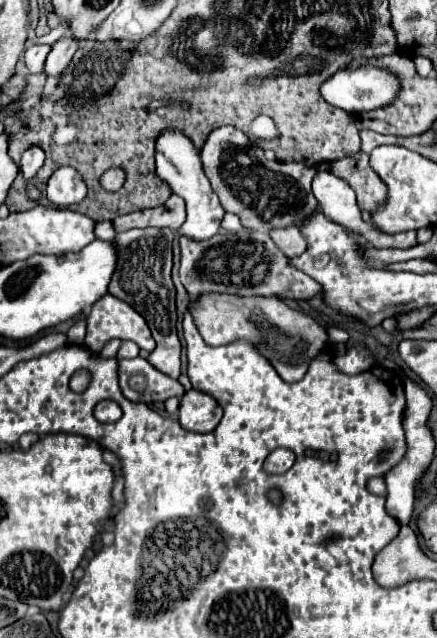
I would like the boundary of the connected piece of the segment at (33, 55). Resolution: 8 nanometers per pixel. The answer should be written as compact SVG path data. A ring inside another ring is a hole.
M34 44L25 50L23 62L31 74L39 74L44 70L45 60L50 50L51 46L46 44Z

